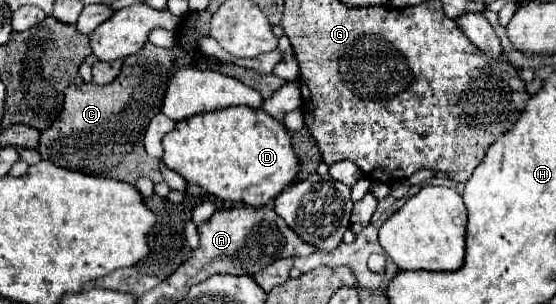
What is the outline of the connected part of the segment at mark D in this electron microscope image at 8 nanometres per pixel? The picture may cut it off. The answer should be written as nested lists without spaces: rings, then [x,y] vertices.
[[[246,106],[224,108],[216,112],[196,114],[180,120],[176,128],[164,136],[164,162],[170,170],[198,184],[206,194],[226,202],[242,202],[250,208],[262,208],[274,200],[286,186],[298,182],[300,160],[290,144],[290,134],[280,120],[270,118],[264,110],[250,110]]]

